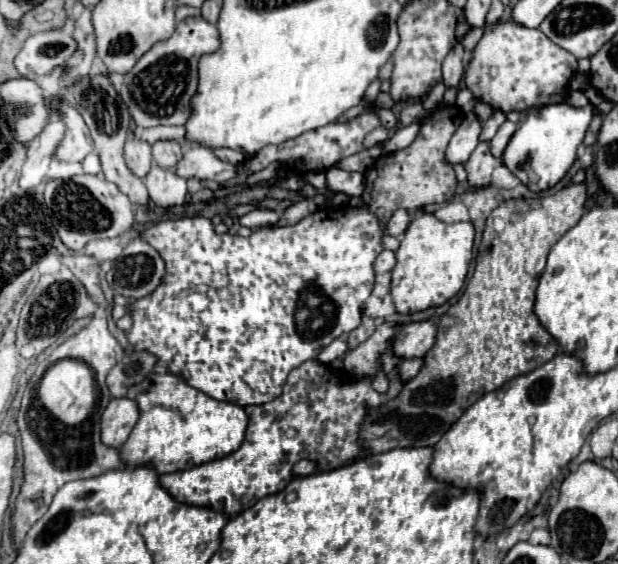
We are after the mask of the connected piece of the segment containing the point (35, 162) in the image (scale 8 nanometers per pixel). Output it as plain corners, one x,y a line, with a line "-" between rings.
52,114
50,126
46,126
46,130
38,136
38,140
28,150
28,158
24,162
22,176
20,176
20,180
24,182
20,186
24,190
28,190
44,180
44,176
48,172
48,164
52,162
52,154
54,154
58,142
62,140
62,134
64,134
64,122
62,122
62,118
58,118
58,114

